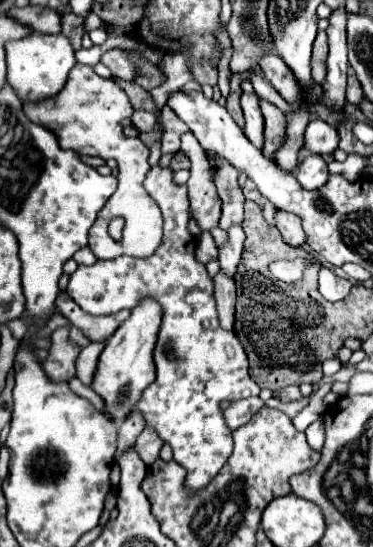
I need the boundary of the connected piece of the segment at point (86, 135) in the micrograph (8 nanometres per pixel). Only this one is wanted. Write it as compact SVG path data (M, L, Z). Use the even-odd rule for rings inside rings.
M76 64L76 68L68 76L66 86L54 98L36 100L28 104L24 102L24 112L36 124L46 124L46 128L50 128L58 136L62 148L78 150L80 154L88 156L100 156L104 160L114 158L118 162L120 171L117 176L117 190L98 212L98 218L88 232L88 246L94 252L94 256L100 260L108 260L122 254L134 258L146 258L154 254L154 250L162 242L162 232L160 232L162 214L158 204L142 188L142 180L150 170L148 164L150 150L142 140L122 136L120 122L132 116L132 104L126 92L120 88L120 84L116 80L100 78L90 66ZM114 216L126 218L122 240L112 240L108 234L108 222Z

